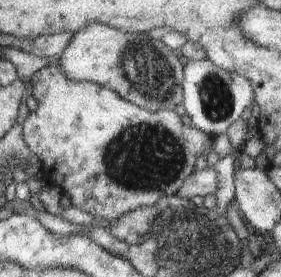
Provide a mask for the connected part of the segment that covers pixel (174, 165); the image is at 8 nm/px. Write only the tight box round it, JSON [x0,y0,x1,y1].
[22,65,212,220]

